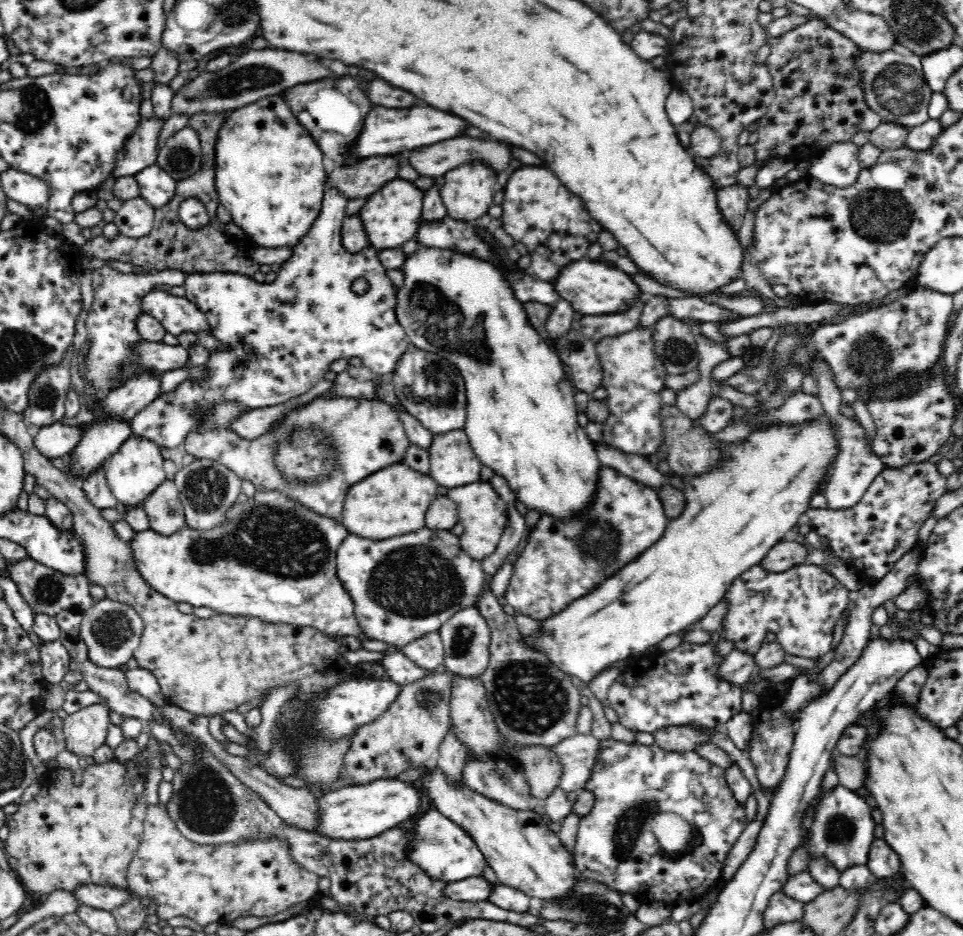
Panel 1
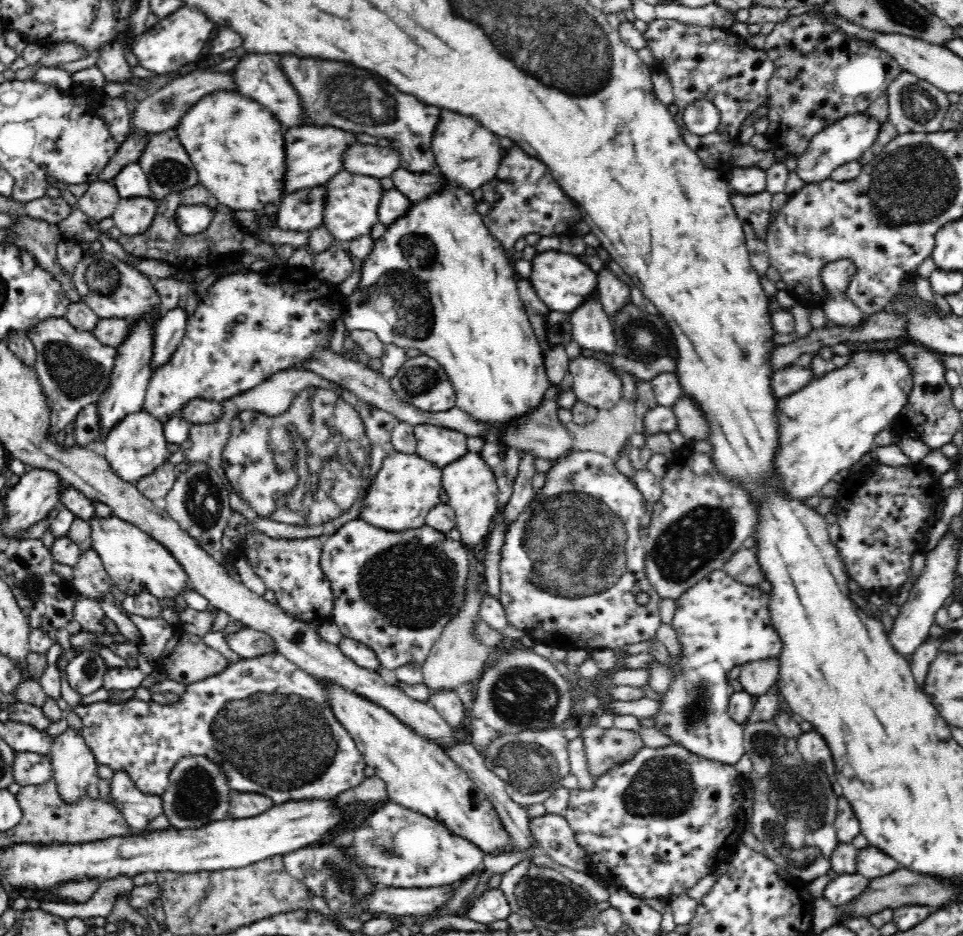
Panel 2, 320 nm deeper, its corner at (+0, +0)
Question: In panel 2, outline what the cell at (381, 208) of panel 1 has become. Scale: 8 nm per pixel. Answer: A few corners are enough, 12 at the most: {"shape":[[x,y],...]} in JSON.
{"shape":[[344,169],[323,185],[322,224],[338,240],[370,234],[378,178]]}

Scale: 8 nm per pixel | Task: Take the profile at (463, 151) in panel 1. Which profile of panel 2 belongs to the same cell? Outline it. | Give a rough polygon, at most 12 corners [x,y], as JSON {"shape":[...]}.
{"shape":[[350,144],[343,169],[390,177],[401,165],[396,150]]}

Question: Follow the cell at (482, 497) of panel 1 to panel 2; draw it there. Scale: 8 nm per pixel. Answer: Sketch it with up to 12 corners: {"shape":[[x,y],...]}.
{"shape":[[480,453],[443,466],[441,481],[467,547],[485,545],[500,510]]}

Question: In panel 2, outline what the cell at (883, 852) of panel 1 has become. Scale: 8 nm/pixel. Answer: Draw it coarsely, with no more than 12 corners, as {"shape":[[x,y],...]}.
{"shape":[[869,844],[858,852],[857,873],[869,879],[901,869]]}

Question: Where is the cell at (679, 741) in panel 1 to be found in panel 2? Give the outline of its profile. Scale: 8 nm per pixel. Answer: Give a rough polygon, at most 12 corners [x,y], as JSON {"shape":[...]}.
{"shape":[[591,724],[580,735],[592,780],[643,747],[636,731]]}

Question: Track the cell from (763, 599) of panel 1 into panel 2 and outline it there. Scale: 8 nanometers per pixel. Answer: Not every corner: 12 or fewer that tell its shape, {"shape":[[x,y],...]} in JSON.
{"shape":[[712,571],[676,601],[654,728],[736,764],[728,674],[778,657],[769,594]]}

